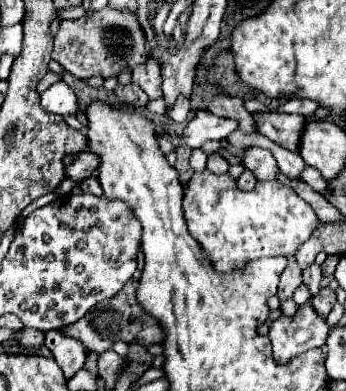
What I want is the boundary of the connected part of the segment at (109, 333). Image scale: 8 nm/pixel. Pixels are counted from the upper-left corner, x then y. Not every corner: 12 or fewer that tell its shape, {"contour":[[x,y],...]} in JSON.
{"contour":[[138,281],[62,331],[88,351],[116,341],[162,343],[166,333],[138,299]]}

